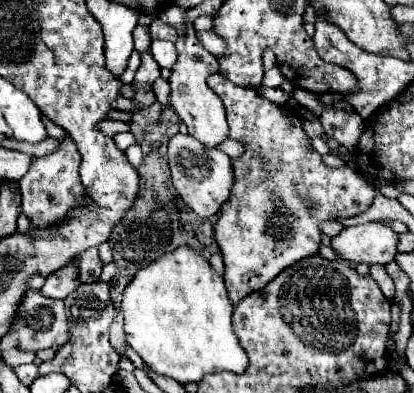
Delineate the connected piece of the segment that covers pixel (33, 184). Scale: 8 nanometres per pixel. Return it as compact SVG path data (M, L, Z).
M69 134L59 142L55 152L31 162L29 172L19 180L19 188L23 196L23 212L29 216L35 228L49 228L59 224L59 220L65 220L71 208L87 206L87 196L79 182L79 164L81 154L77 152L73 140L69 140Z

